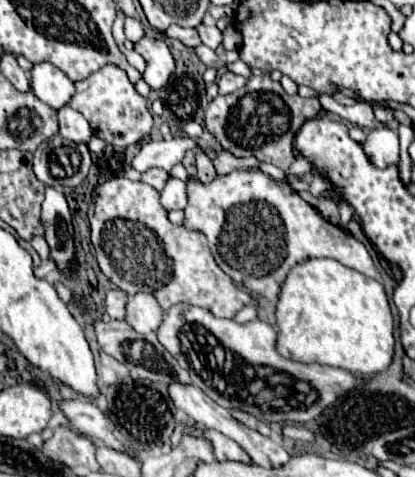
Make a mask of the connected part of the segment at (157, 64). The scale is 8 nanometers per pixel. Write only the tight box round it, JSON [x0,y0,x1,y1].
[135,37,175,91]

